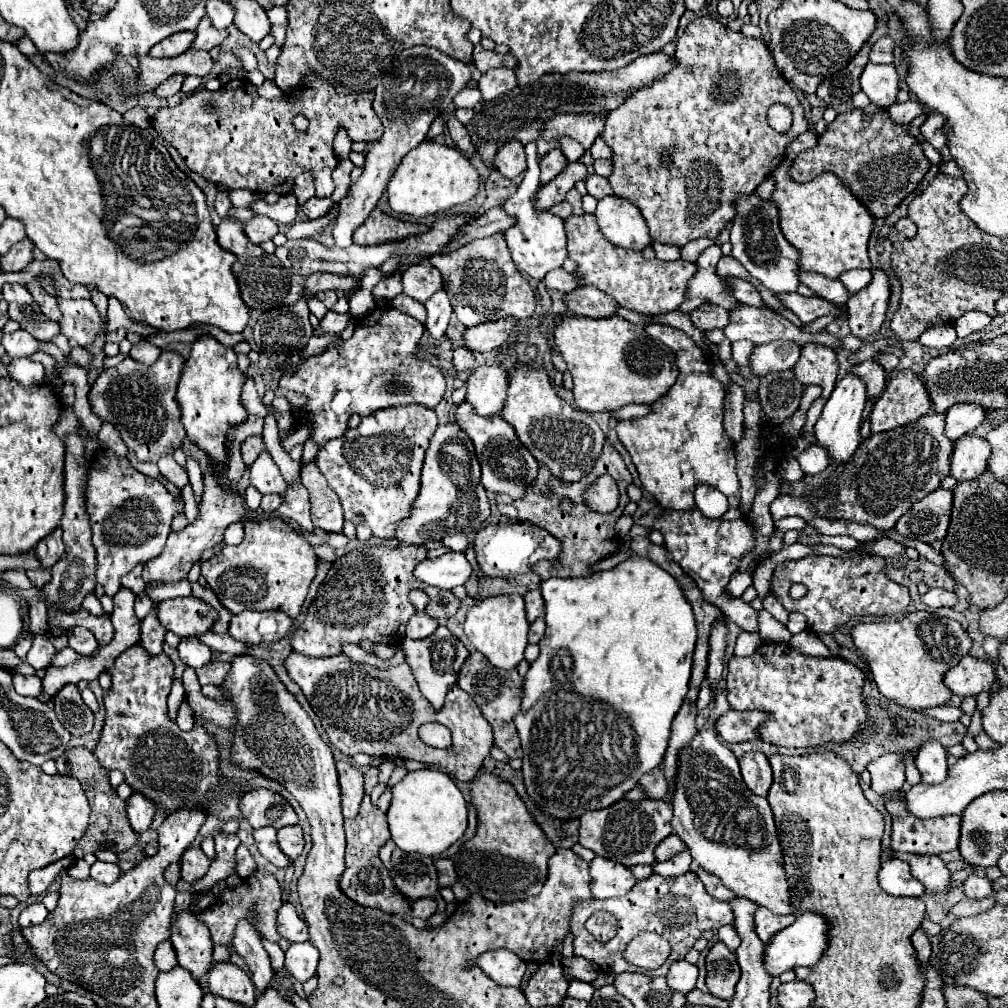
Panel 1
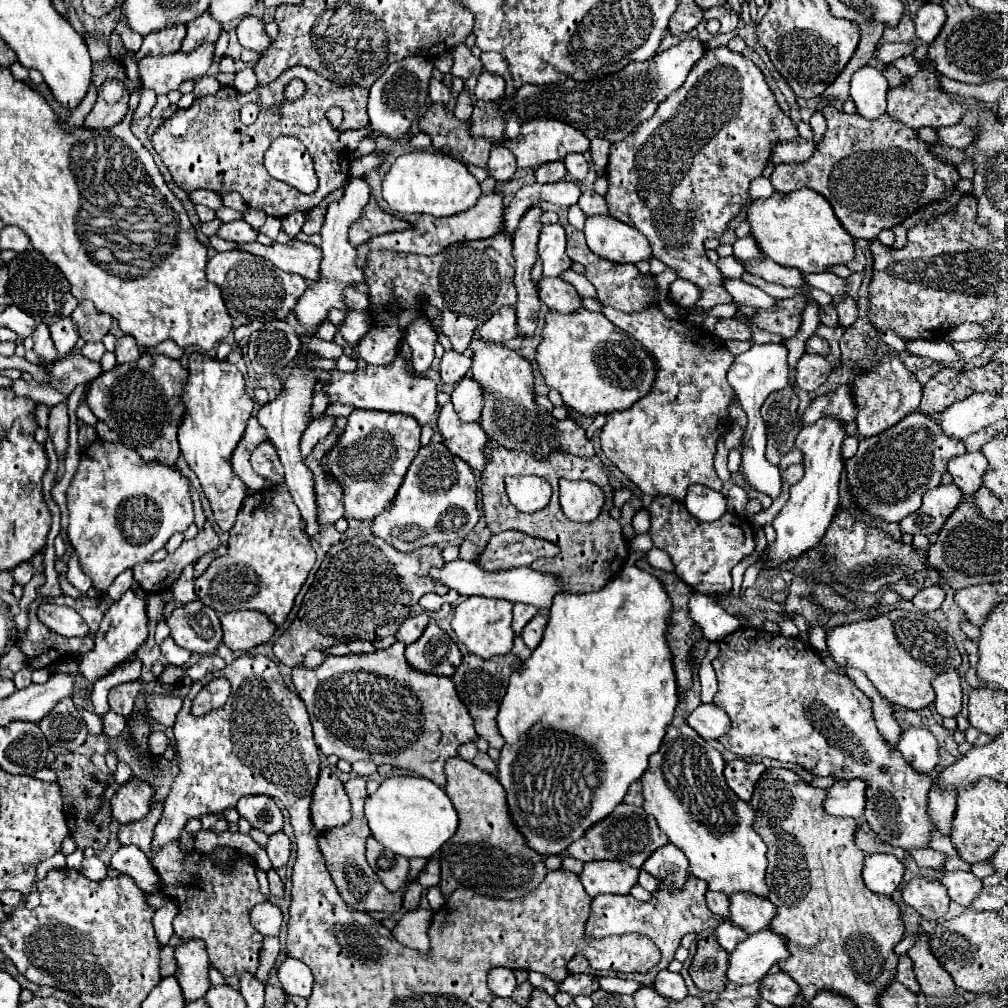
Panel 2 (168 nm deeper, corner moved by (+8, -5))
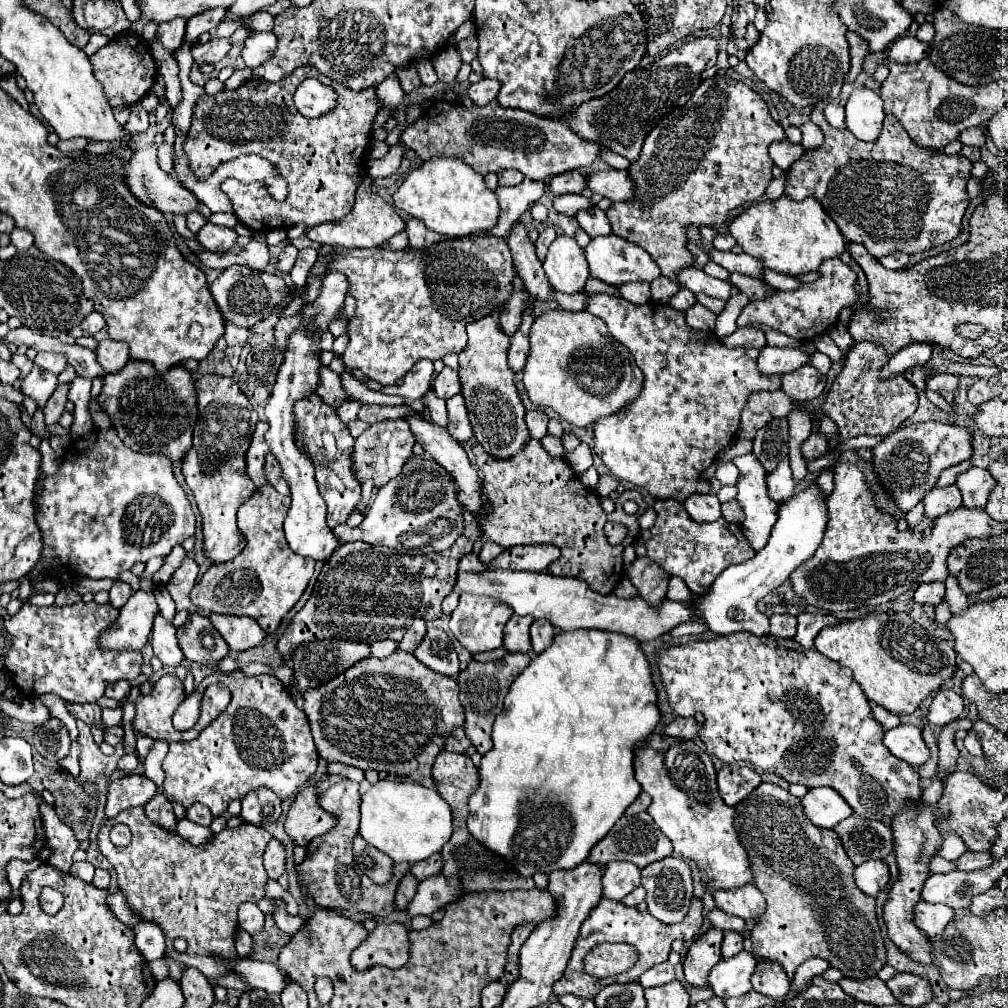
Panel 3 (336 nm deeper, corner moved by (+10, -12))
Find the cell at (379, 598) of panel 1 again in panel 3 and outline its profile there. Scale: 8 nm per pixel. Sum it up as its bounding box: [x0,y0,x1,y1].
[278,536,472,662]

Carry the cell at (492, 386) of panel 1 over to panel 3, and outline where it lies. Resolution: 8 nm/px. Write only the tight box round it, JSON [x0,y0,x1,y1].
[446,396,472,442]

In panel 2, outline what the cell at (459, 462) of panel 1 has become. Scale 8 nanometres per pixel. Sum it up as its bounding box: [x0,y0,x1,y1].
[370,443,476,551]

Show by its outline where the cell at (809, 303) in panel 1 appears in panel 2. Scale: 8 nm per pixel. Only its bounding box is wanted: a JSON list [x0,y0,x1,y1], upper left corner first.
[724,279,776,307]

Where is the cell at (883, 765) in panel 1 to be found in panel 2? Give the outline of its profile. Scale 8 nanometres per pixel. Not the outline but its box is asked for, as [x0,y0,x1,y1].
[824,779,864,819]

